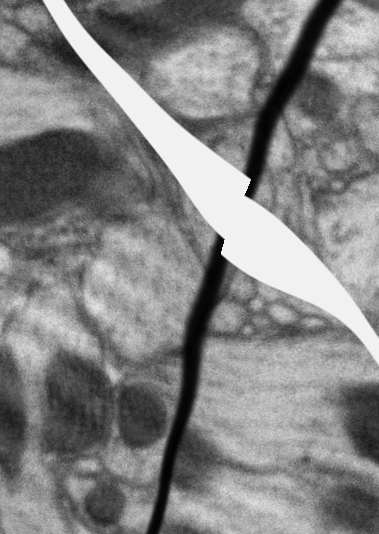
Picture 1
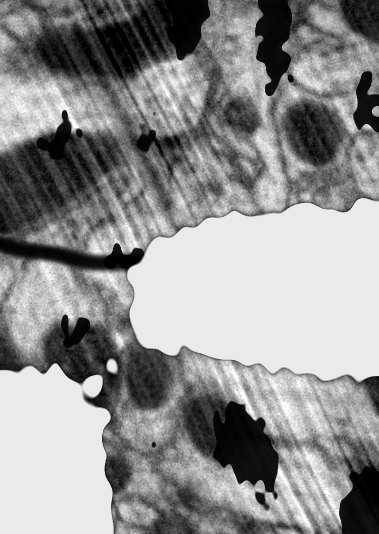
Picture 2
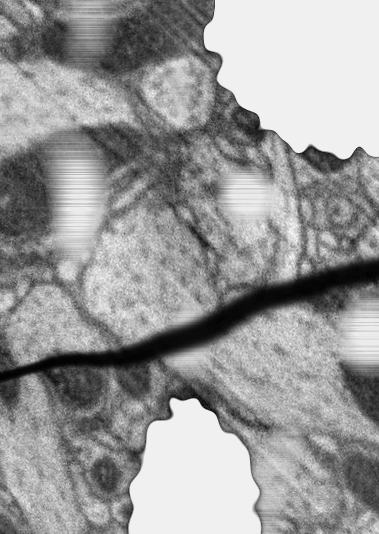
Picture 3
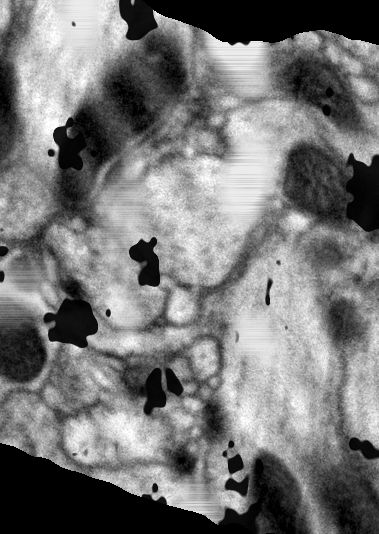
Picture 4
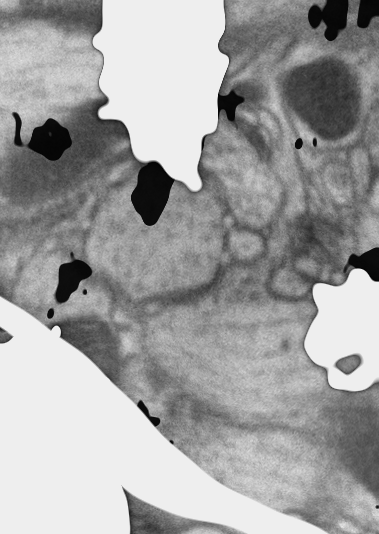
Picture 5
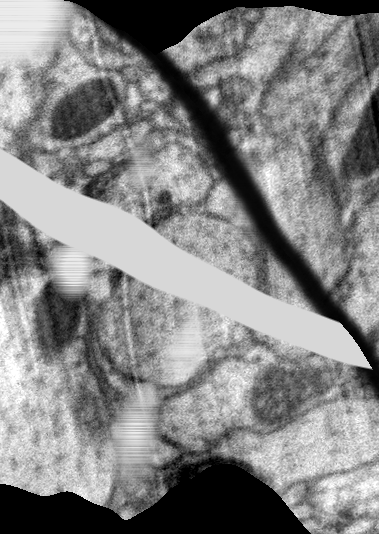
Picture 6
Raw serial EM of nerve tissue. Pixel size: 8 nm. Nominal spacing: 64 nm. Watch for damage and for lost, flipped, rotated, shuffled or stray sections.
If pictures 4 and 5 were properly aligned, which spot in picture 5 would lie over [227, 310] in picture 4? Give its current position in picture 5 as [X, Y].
[234, 298]

